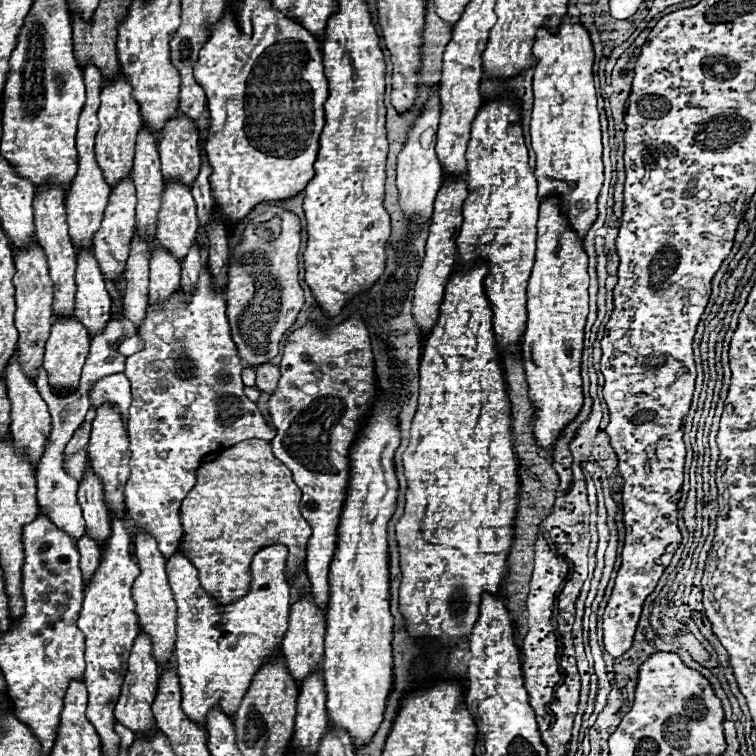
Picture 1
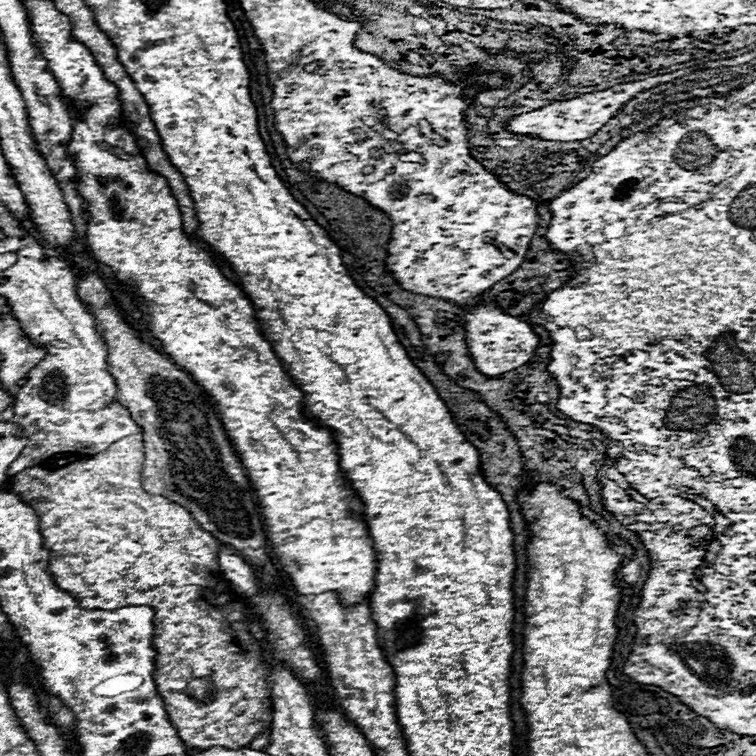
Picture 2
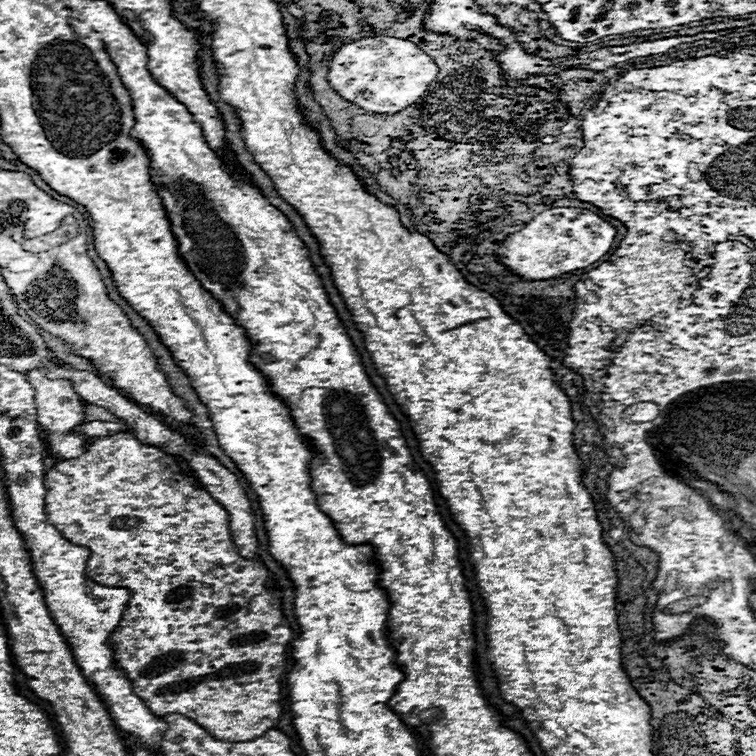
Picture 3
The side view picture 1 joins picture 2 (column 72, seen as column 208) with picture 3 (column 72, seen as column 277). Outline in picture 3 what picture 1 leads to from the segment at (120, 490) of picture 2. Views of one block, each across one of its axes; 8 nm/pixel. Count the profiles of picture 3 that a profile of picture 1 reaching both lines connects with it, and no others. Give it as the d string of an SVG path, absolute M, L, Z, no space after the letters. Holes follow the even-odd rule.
M118 432L114 436L100 436L94 438L94 442L86 444L86 452L78 458L70 460L60 460L56 462L44 478L46 484L46 500L44 500L44 510L46 510L46 520L52 524L70 544L84 546L90 550L90 560L86 562L86 576L102 586L112 586L112 588L128 588L130 590L130 600L126 604L126 612L122 614L122 620L118 624L118 632L114 632L112 642L116 644L116 664L126 672L128 680L134 684L134 694L144 700L144 704L156 714L156 716L166 716L166 714L182 714L202 728L206 728L216 740L230 740L230 742L248 742L264 736L270 728L276 728L276 724L282 718L282 674L286 670L286 648L292 640L292 630L288 626L288 620L282 616L280 610L280 598L282 590L278 588L276 592L270 592L264 588L266 580L274 580L274 576L268 572L268 568L262 562L252 562L246 560L238 554L230 528L228 528L228 512L204 490L198 488L188 476L180 472L180 466L174 456L162 452L160 448L146 446L142 444L132 432ZM114 518L138 518L140 526L130 528L130 530L116 530L112 528Z

